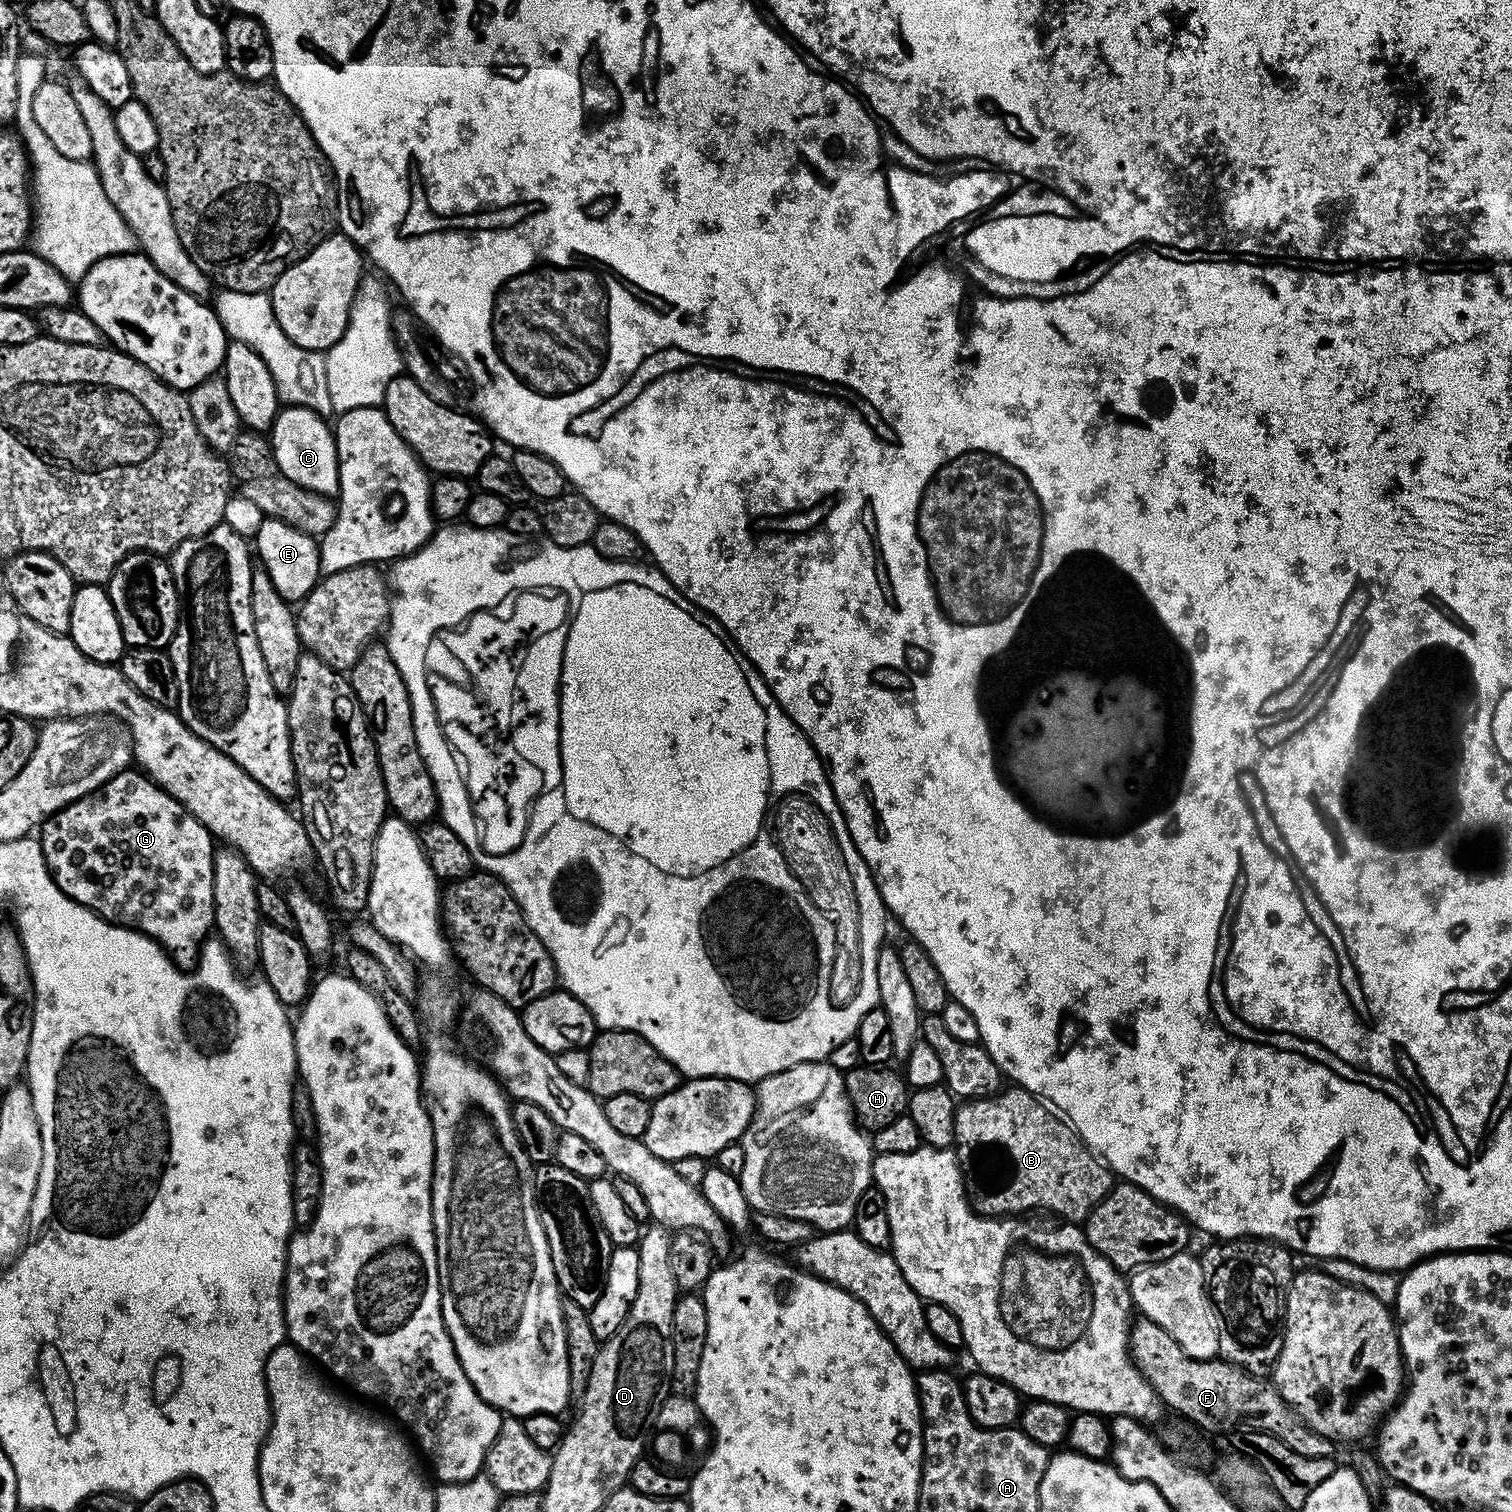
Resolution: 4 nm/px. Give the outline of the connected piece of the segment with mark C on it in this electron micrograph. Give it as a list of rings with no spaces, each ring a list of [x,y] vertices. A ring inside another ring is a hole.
[[[281,407],[270,429],[270,439],[279,475],[321,498],[332,498],[340,491],[340,471],[336,438],[329,421],[314,410]]]

